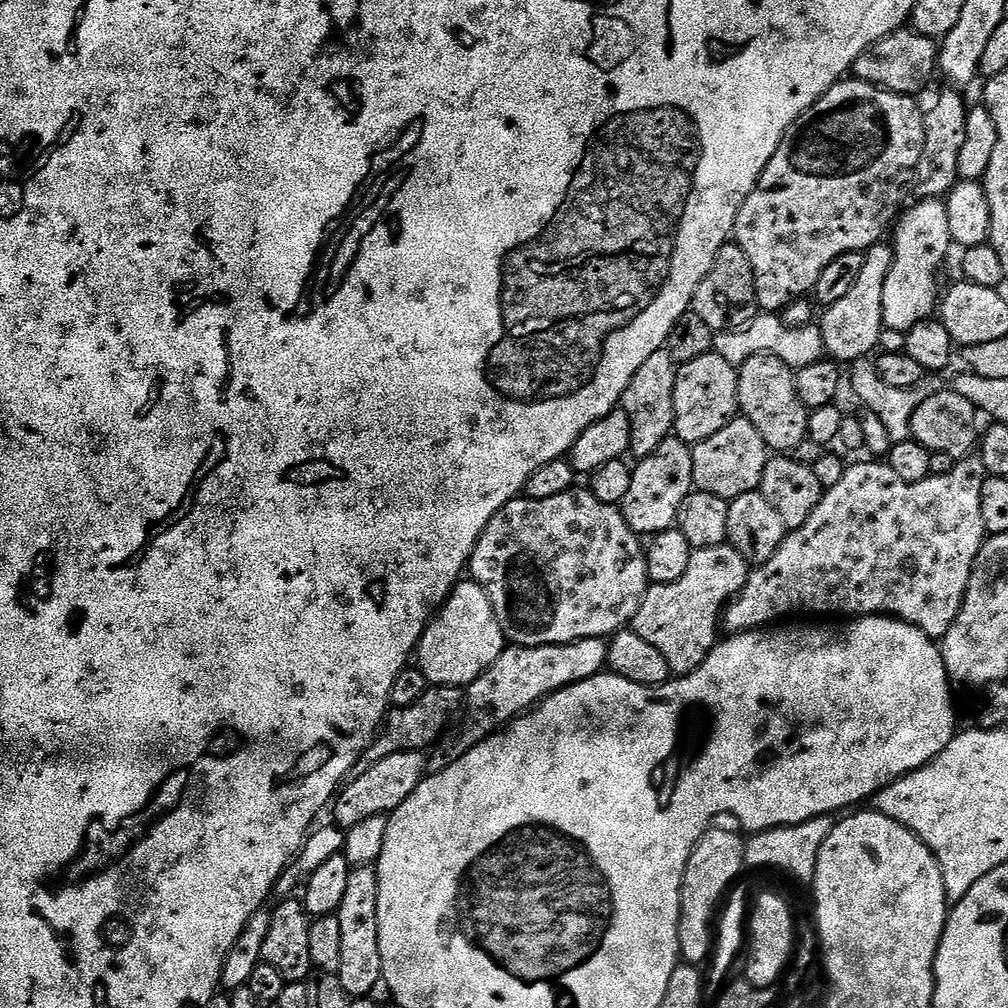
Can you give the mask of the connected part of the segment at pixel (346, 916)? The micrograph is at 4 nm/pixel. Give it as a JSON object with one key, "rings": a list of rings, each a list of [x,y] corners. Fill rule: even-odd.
{"rings":[[[356,866],[351,869],[346,894],[335,911],[342,926],[342,960],[338,973],[342,989],[351,998],[368,998],[384,978],[382,950],[378,942],[378,874],[375,867]]]}

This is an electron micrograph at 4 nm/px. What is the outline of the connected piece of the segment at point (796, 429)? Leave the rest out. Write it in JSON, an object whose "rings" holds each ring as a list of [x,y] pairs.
{"rings":[[[758,354],[754,358],[746,358],[746,362],[738,368],[738,398],[736,399],[738,412],[743,419],[749,420],[762,434],[762,442],[766,442],[769,450],[776,454],[795,453],[796,447],[803,440],[808,439],[808,418],[810,409],[804,405],[802,398],[798,398],[798,386],[796,385],[796,372],[782,358],[771,354]]]}

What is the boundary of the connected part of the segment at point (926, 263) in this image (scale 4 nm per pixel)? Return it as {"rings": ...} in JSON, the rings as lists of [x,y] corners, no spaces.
{"rings":[[[924,198],[916,203],[920,204],[913,203],[894,225],[894,235],[890,240],[894,262],[890,274],[886,276],[886,290],[882,292],[882,318],[885,329],[905,334],[914,326],[918,326],[920,320],[933,315],[938,304],[936,279],[939,278],[940,267],[948,256],[948,247],[953,247],[954,244],[944,200]]]}

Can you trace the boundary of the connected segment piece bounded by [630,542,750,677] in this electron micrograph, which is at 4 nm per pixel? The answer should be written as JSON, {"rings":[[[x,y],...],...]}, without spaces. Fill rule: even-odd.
{"rings":[[[725,542],[709,548],[697,548],[690,558],[690,566],[678,582],[669,584],[652,584],[644,594],[644,600],[640,603],[640,609],[636,617],[632,619],[630,628],[638,634],[638,638],[646,638],[650,646],[656,647],[666,658],[673,677],[688,676],[710,655],[718,643],[718,635],[722,628],[724,609],[735,600],[739,592],[746,586],[750,565],[737,548]]]}

